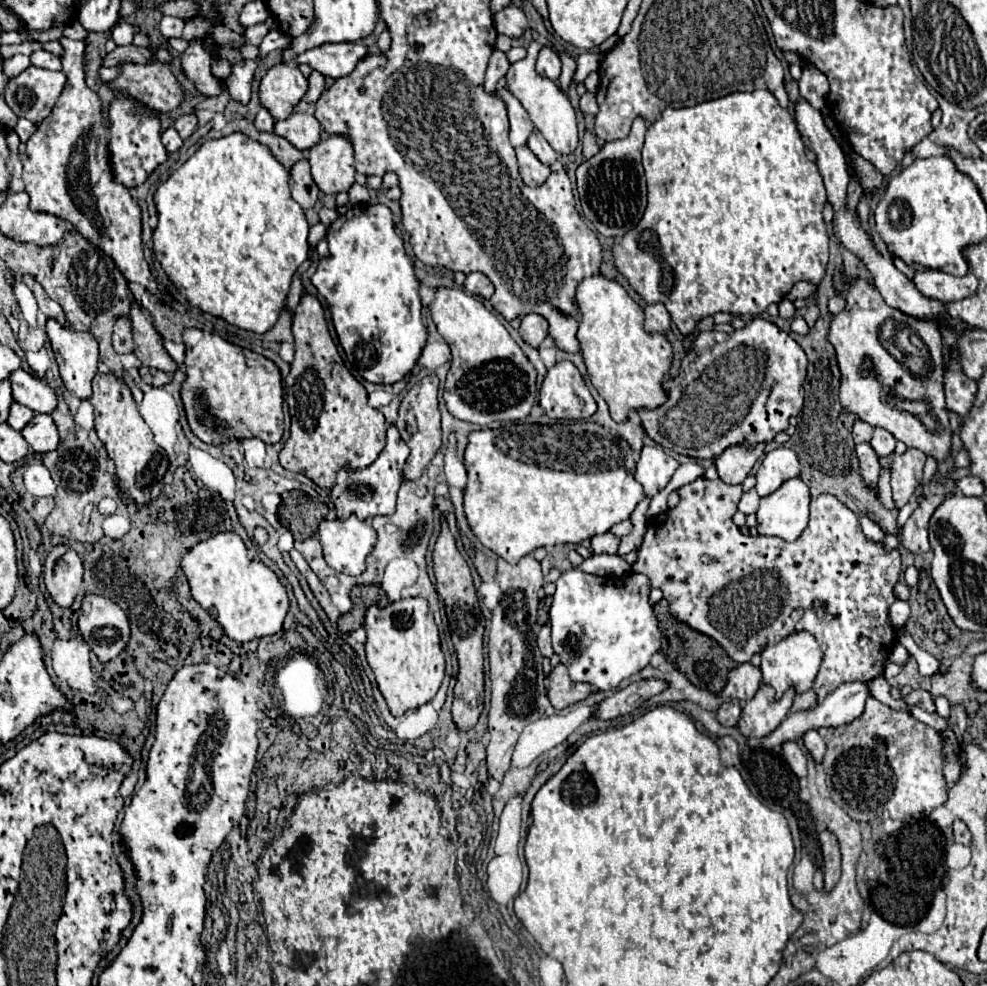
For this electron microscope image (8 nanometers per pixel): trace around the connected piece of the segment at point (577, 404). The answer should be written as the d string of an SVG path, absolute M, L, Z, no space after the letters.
M561 360L547 368L539 390L539 406L555 420L587 420L597 412L595 398L575 364L569 360Z

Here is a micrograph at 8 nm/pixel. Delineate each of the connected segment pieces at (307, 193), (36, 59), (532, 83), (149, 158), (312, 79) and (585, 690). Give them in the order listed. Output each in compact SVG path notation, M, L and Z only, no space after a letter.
M307 160L293 164L289 186L291 186L293 198L299 202L299 206L303 210L309 210L309 208L315 206L315 202L319 198L319 188L311 178L311 168L309 168Z
M43 48L31 54L31 64L37 66L37 68L47 68L47 70L63 70L61 58L59 56L53 56L51 52L47 52Z
M531 42L529 48L527 48L527 58L521 60L521 62L511 64L511 68L509 68L507 76L505 76L505 82L507 82L507 88L519 98L519 102L523 104L523 108L529 112L535 128L557 150L557 154L559 156L569 156L569 154L575 152L577 142L579 142L575 110L573 110L567 94L563 94L553 80L543 78L543 76L539 76L535 72L535 60L537 60L537 54L539 54L541 48L543 46L539 42Z
M121 96L111 100L109 106L109 164L115 182L135 188L147 180L147 176L167 158L167 150L161 144L161 118L155 110L125 108Z
M313 72L309 76L309 90L307 90L307 94L305 94L303 100L309 102L309 104L315 104L317 98L321 98L323 92L325 92L325 78L319 72Z
M559 664L549 674L549 700L557 710L585 700L591 694L589 684L577 684L569 678L567 666Z

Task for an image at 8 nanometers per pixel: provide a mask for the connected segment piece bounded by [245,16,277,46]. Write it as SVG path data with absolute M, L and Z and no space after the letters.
M269 16L265 22L261 22L261 24L257 24L257 26L247 28L247 30L245 30L245 40L247 40L247 44L259 46L259 44L261 44L261 40L269 34L269 30L271 30L271 28L277 28L277 24L275 24L273 16Z

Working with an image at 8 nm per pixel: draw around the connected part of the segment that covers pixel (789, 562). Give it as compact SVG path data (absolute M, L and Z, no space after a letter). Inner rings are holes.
M699 478L683 488L677 490L681 500L675 508L669 508L667 512L655 516L649 520L647 524L647 532L645 532L645 538L643 538L643 544L639 546L637 550L637 562L633 564L633 572L641 572L641 574L647 574L651 578L651 586L653 588L659 588L663 592L663 598L669 602L669 608L671 608L671 614L681 620L681 622L687 622L693 630L699 630L701 634L707 634L711 638L715 638L723 650L737 662L749 662L753 654L757 652L763 652L765 646L771 646L771 644L777 644L781 638L785 638L787 634L791 632L797 632L797 630L807 630L809 634L815 636L815 640L819 642L821 650L823 650L823 662L821 662L821 672L817 674L815 678L815 692L817 692L817 698L823 700L829 692L833 692L837 686L841 686L843 682L853 682L853 680L859 680L859 682L869 682L873 678L877 678L879 674L883 674L883 664L885 660L889 658L889 652L893 648L893 642L895 642L895 632L893 628L887 624L887 608L895 602L895 596L893 596L893 586L897 584L897 578L899 578L899 570L901 570L901 558L899 558L899 550L893 550L893 552L887 552L883 550L881 542L869 542L863 532L861 532L861 524L859 524L859 518L845 506L841 504L837 498L829 496L829 494L821 494L819 498L813 498L811 500L811 518L809 518L809 526L803 530L803 534L795 540L795 542L785 542L781 538L773 538L773 536L745 536L741 534L741 530L733 524L733 514L735 514L735 508L737 508L737 502L743 494L741 486L729 486L725 484L723 480L707 480L707 478ZM761 574L761 578L755 580L753 584L753 590L751 590L751 584L749 588L741 590L741 592L727 592L727 586L731 588L731 584L737 584L739 580L747 578L747 576L757 576ZM745 592L745 596L751 592L751 604L745 608L745 614L739 612L737 616L737 610L733 610L733 604L739 602L741 594Z

